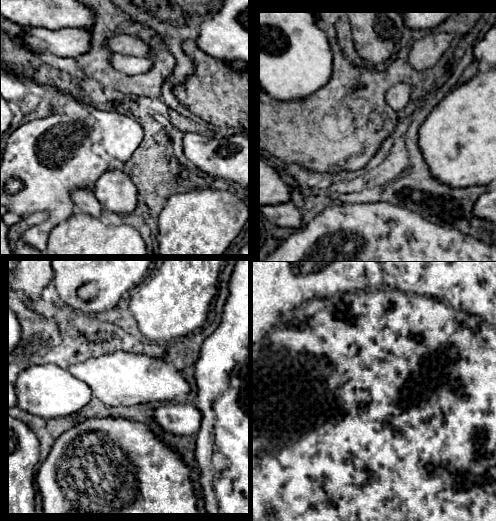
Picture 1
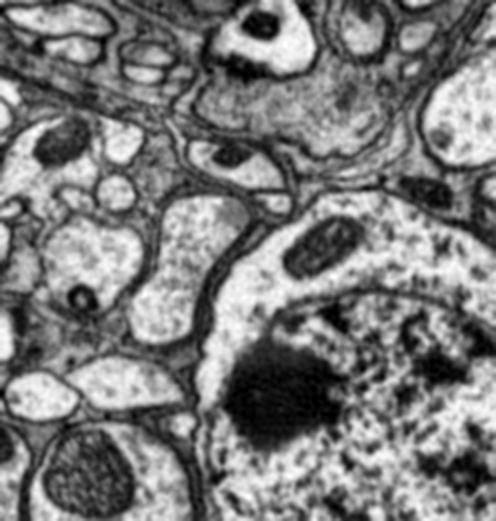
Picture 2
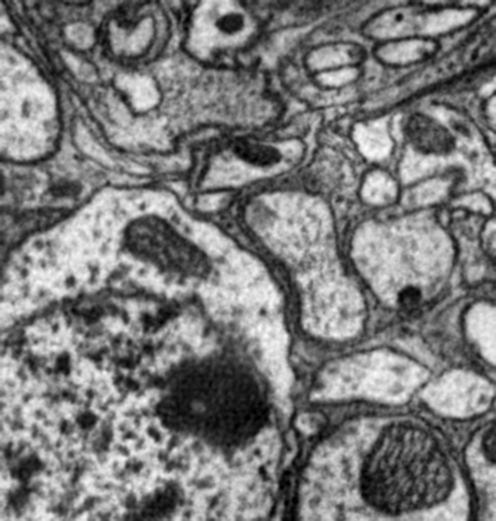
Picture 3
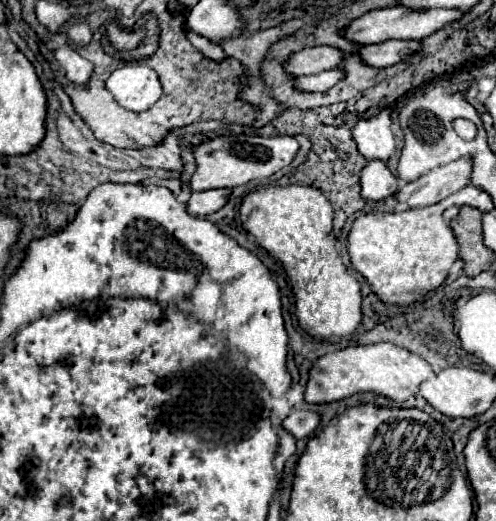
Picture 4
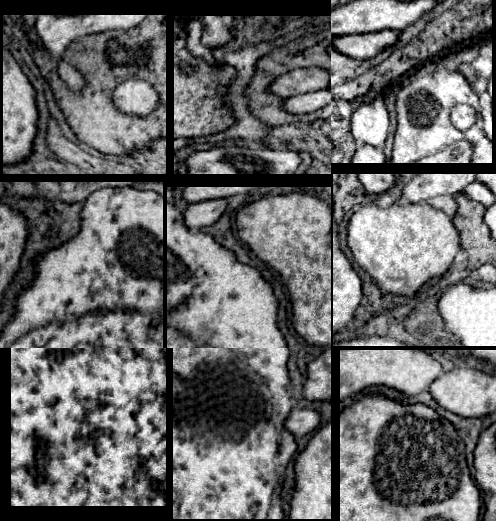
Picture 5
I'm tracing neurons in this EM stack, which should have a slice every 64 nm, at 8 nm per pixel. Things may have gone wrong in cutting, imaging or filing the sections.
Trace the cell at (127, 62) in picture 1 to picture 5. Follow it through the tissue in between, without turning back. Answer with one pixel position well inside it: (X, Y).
(309, 103)

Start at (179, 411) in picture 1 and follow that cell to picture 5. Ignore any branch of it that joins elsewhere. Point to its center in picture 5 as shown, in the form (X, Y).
(299, 423)

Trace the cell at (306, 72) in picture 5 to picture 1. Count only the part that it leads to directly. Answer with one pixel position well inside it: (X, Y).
(129, 45)

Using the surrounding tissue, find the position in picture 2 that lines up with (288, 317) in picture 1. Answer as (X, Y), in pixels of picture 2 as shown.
(283, 316)

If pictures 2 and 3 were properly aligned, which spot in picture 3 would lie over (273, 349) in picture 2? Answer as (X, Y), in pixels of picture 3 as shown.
(222, 349)

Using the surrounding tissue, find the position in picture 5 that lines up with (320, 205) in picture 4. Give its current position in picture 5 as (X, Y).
(321, 218)

